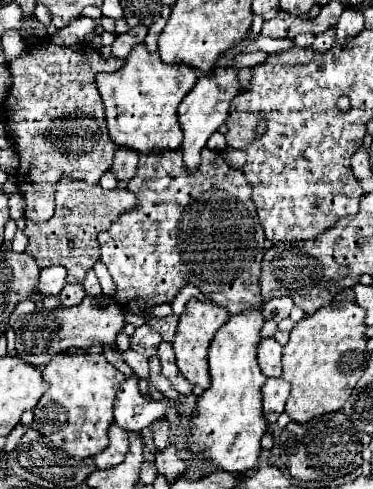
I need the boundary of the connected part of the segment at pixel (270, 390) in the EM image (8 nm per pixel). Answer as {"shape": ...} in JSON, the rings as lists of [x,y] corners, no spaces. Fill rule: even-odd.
{"shape":[[[270,377],[262,385],[262,403],[264,403],[264,417],[270,423],[276,423],[280,413],[284,413],[284,405],[290,393],[290,385],[284,379]]]}

